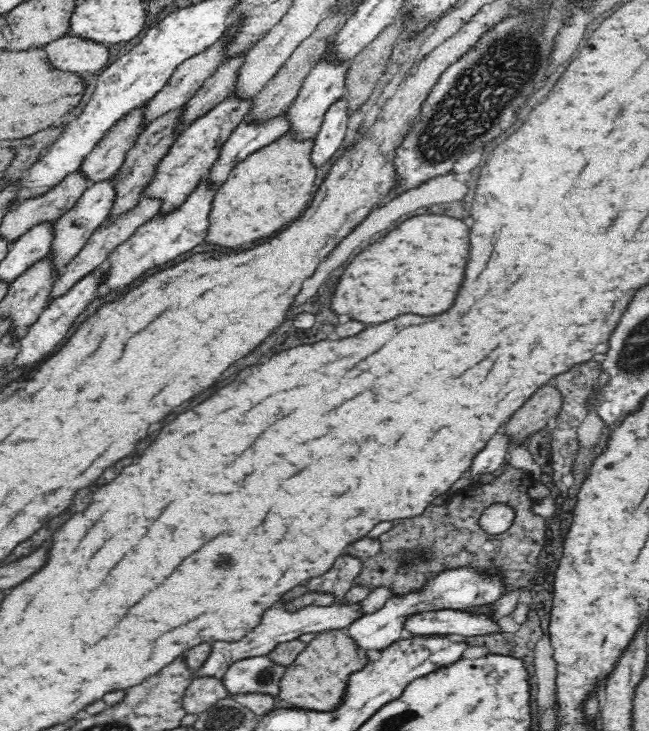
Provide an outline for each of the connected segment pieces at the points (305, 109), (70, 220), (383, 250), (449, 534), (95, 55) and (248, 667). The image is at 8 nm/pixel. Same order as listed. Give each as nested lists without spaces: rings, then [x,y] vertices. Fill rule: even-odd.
[[[329,43],[322,58],[312,68],[306,80],[304,80],[298,96],[286,110],[288,111],[288,117],[290,117],[290,131],[294,131],[298,139],[315,138],[328,107],[345,95],[346,74],[348,74],[350,60],[346,60],[346,62],[333,60],[331,55],[334,52],[334,46],[336,46],[336,43]]]
[[[116,174],[104,180],[97,180],[91,183],[79,198],[78,203],[68,213],[56,220],[57,234],[52,242],[54,262],[57,270],[62,271],[66,265],[80,252],[87,240],[94,235],[94,232],[108,219],[114,209],[117,200],[116,185],[114,185]]]
[[[416,216],[390,232],[382,242],[360,252],[340,276],[330,308],[362,324],[382,324],[400,314],[442,314],[454,306],[470,258],[468,226],[446,216]]]
[[[508,464],[504,473],[496,476],[493,483],[469,486],[454,492],[445,504],[430,505],[420,516],[396,520],[386,533],[379,536],[380,550],[378,554],[362,560],[361,571],[354,578],[353,586],[363,586],[369,592],[374,592],[378,588],[386,588],[386,590],[390,590],[392,597],[406,596],[406,594],[412,594],[412,592],[422,592],[422,588],[426,588],[430,580],[434,580],[445,570],[469,568],[475,570],[475,572],[484,570],[489,574],[497,574],[501,584],[503,584],[501,596],[528,587],[532,576],[536,572],[538,553],[544,540],[546,540],[546,530],[548,528],[547,518],[529,511],[531,509],[529,506],[534,502],[529,494],[531,484],[532,480],[528,474],[518,471]],[[496,502],[510,503],[516,511],[516,518],[506,532],[488,534],[481,529],[479,518],[486,508]]]
[[[66,34],[46,46],[48,58],[54,68],[62,72],[97,73],[103,70],[108,60],[108,49],[102,44]]]
[[[270,655],[253,656],[234,662],[226,670],[222,685],[228,697],[246,694],[280,695],[286,665],[272,661]]]

